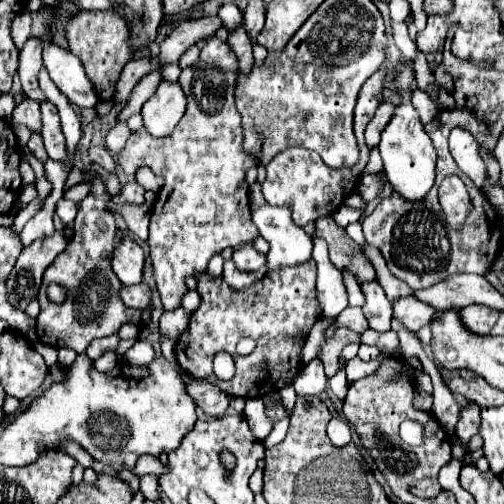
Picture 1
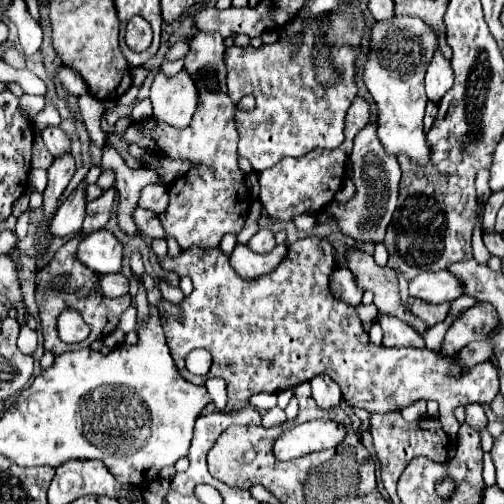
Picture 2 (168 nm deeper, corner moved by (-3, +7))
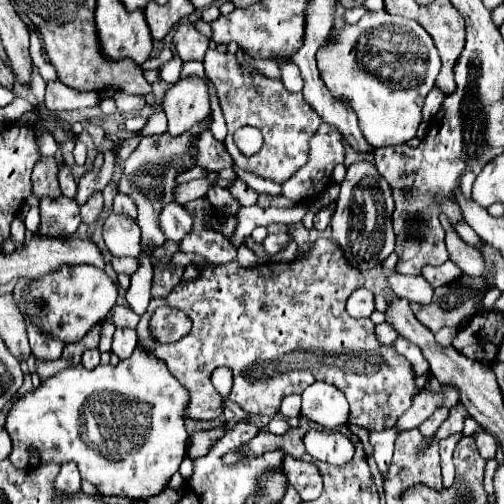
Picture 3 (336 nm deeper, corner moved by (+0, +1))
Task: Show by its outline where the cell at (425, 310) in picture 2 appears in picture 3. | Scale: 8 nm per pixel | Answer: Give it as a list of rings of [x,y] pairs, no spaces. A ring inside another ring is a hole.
[[[462,274],[454,282],[434,290],[430,304],[410,304],[418,322],[436,332],[444,326],[460,328],[468,318],[476,314],[478,302],[492,288],[484,276]]]

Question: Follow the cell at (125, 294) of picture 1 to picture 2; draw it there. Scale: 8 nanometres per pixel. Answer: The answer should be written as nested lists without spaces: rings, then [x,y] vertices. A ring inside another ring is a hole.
[[[103,274],[101,292],[103,292],[103,296],[109,296],[109,298],[123,296],[129,292],[129,280],[123,274]]]

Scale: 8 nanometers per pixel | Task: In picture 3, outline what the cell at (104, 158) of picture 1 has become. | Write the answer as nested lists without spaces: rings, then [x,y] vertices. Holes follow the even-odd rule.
[[[110,214],[104,222],[104,242],[114,256],[140,254],[140,228],[124,214]]]

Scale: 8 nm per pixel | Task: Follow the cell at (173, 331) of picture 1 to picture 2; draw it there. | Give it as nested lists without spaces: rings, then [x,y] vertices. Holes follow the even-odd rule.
[[[159,282],[159,290],[161,290],[161,294],[163,294],[163,298],[165,300],[169,300],[169,302],[173,302],[173,304],[179,304],[185,296],[183,296],[183,292],[181,292],[181,288],[175,288],[175,286],[169,286],[167,282]]]

